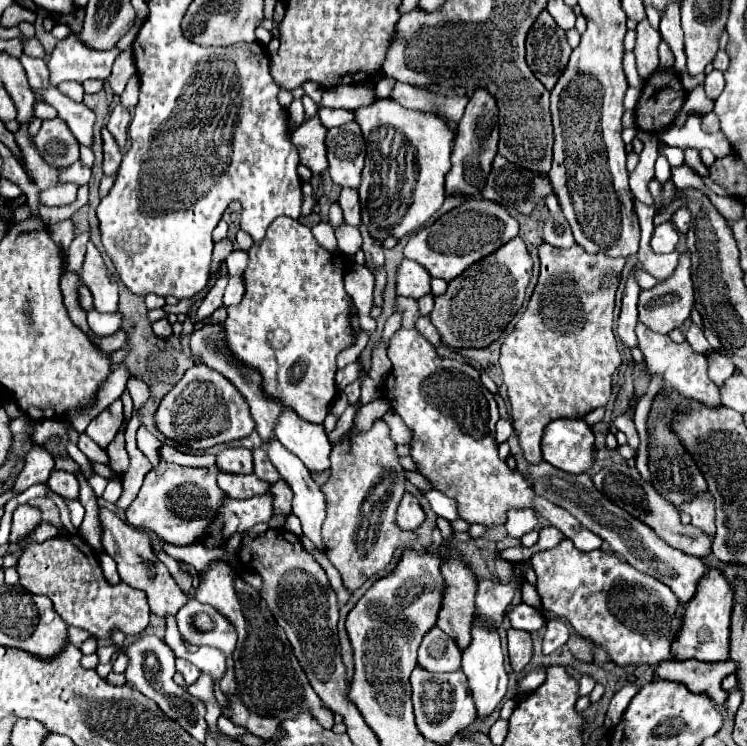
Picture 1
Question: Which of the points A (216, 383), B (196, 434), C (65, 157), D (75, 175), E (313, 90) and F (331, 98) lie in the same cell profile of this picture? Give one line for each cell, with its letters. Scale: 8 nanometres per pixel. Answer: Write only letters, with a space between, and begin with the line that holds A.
A B
C
D
E
F

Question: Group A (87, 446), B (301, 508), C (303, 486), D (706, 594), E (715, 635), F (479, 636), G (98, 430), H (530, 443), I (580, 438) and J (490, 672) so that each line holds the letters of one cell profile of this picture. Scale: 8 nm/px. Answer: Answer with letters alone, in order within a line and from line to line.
A
B C
D E
F J
G
H
I

